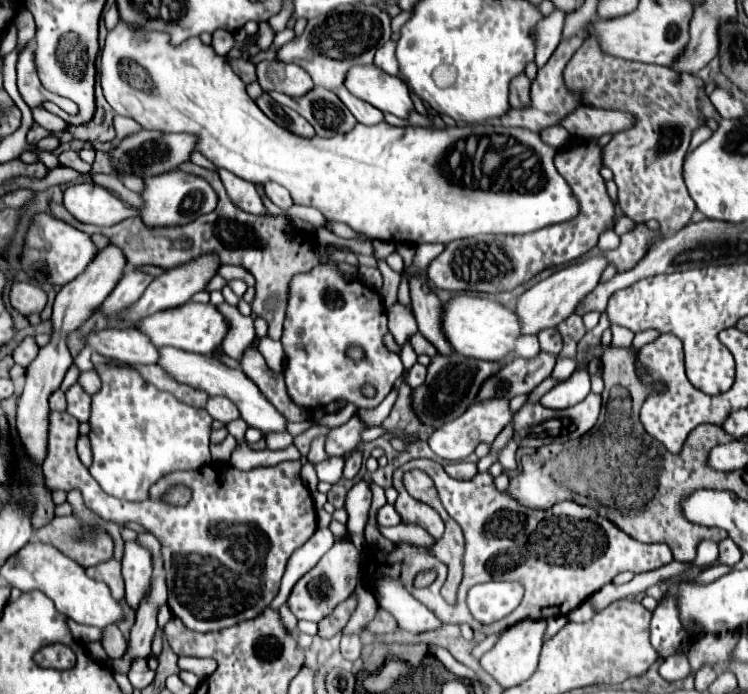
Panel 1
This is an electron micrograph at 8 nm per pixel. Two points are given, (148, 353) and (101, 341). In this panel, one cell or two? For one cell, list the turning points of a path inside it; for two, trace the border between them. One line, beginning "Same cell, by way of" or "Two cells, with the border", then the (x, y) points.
Same cell, by way of (139, 357), (117, 348)

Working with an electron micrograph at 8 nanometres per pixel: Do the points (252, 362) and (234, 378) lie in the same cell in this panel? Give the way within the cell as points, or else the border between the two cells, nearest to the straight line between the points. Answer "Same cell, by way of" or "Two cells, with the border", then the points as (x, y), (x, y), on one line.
Two cells, with the border (241, 367), (244, 374), (260, 388), (262, 394), (289, 422)

